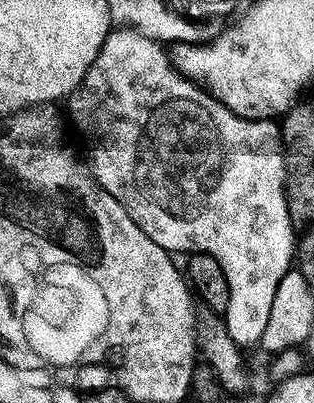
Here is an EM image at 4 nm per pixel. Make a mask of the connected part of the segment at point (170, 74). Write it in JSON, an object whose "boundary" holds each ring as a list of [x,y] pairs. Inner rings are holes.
{"boundary":[[[115,27],[108,33],[97,59],[93,59],[93,67],[89,67],[85,79],[81,79],[81,83],[71,93],[69,104],[72,123],[81,132],[87,133],[88,139],[91,140],[89,164],[95,177],[106,189],[117,191],[119,201],[133,219],[133,223],[137,223],[137,227],[141,227],[141,231],[145,231],[145,235],[149,235],[149,239],[153,239],[157,247],[175,255],[179,252],[183,252],[183,255],[208,253],[213,255],[213,259],[217,259],[217,263],[221,263],[225,279],[229,283],[229,307],[225,314],[229,335],[240,347],[258,346],[263,340],[265,322],[269,319],[269,307],[273,305],[273,291],[277,291],[277,283],[281,283],[283,276],[292,268],[297,240],[289,200],[289,161],[285,156],[280,126],[271,119],[249,121],[245,117],[238,117],[233,111],[226,109],[217,98],[211,96],[202,85],[196,85],[184,73],[180,73],[171,61],[170,52],[160,42],[130,27]]]}

